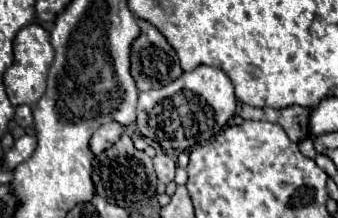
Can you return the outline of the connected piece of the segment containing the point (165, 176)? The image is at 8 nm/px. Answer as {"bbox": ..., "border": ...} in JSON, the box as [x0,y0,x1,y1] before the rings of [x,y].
{"bbox":[154,154,176,184],"border":[[[168,154],[154,156],[154,170],[156,170],[156,176],[162,184],[170,184],[174,180],[174,168],[176,168],[176,162]]]}

